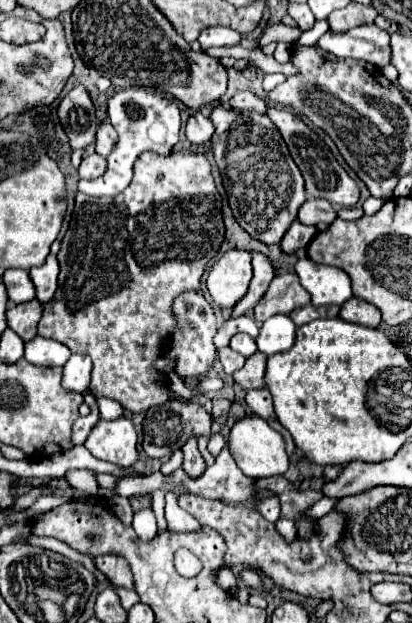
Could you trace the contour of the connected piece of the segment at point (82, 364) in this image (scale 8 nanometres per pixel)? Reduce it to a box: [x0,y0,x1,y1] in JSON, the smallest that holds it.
[63,354,91,392]

